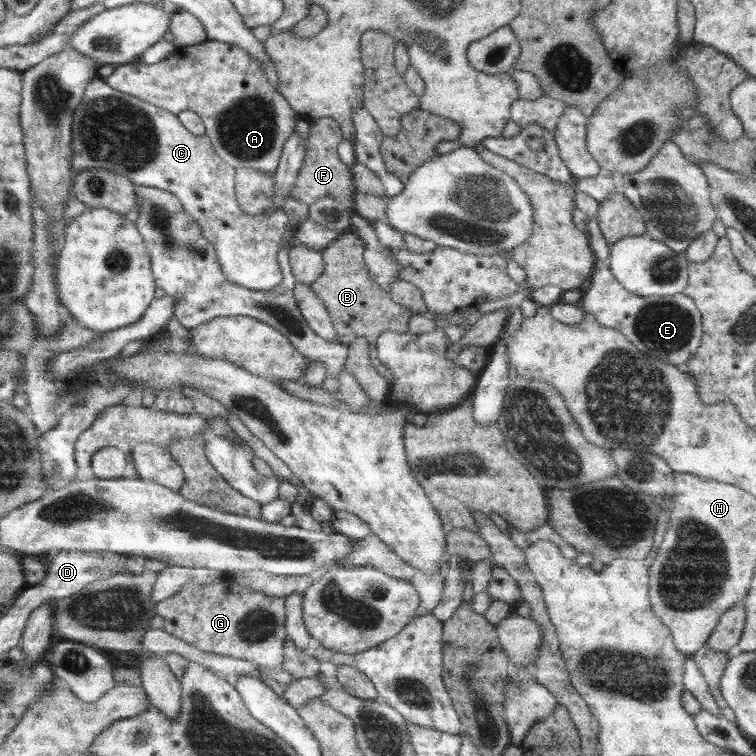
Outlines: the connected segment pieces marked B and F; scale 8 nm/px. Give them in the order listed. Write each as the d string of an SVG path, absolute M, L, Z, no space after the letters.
M356 233L340 235L321 251L325 262L324 272L311 282L310 288L324 302L337 332L337 341L350 344L356 337L364 337L369 342L371 363L384 378L391 381L394 378L392 371L377 357L377 338L385 330L408 332L413 312L394 302L387 290L374 282L365 265L364 251L365 242Z
M328 117L309 120L309 123L308 152L305 154L304 163L298 171L294 188L290 190L288 197L311 205L319 198L334 196L338 202L351 210L353 196L357 189L350 166L340 161L337 152L338 144L343 139L339 124L333 118Z

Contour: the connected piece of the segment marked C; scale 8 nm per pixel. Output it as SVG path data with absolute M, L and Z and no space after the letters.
M99 76L88 82L84 98L74 111L72 134L72 177L81 169L104 169L124 175L134 185L151 186L172 193L181 202L184 210L200 225L208 242L212 243L225 277L231 283L256 292L268 292L282 282L276 257L283 240L291 240L289 216L282 208L269 215L260 213L254 217L242 211L236 198L236 169L216 154L205 134L196 136L188 132L175 114L141 98L113 90Z

